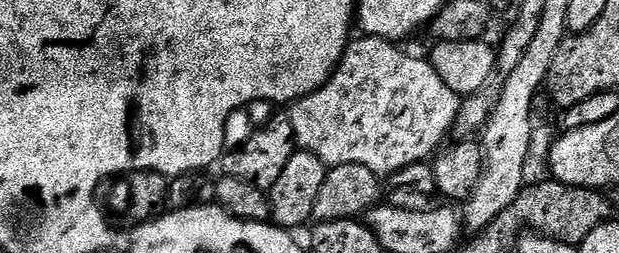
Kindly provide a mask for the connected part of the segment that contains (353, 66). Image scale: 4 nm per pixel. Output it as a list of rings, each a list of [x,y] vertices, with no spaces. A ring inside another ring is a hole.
[[[369,37],[355,38],[353,42],[347,46],[346,52],[342,55],[342,60],[338,62],[338,67],[330,74],[329,81],[320,89],[313,91],[311,95],[305,95],[303,99],[298,100],[297,103],[289,108],[288,114],[292,121],[295,144],[297,144],[301,150],[320,157],[320,161],[324,161],[327,168],[339,167],[340,165],[368,165],[368,169],[372,169],[380,177],[389,177],[393,175],[395,171],[404,169],[408,165],[429,160],[431,156],[447,142],[447,140],[445,141],[446,134],[448,134],[449,131],[453,132],[455,130],[458,121],[460,96],[452,93],[452,89],[448,89],[448,85],[442,80],[440,73],[436,73],[434,66],[425,58],[417,59],[416,56],[409,55],[408,52],[401,51],[398,47],[401,46],[395,45],[388,39],[371,39]]]

